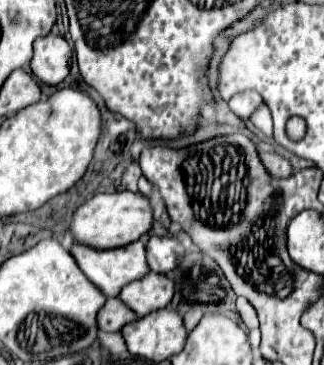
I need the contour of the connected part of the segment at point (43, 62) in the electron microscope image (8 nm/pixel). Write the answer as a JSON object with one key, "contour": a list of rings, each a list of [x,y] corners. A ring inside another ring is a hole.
{"contour":[[[47,35],[33,43],[33,59],[31,59],[31,71],[33,75],[47,83],[57,85],[61,83],[71,69],[71,47],[61,35]]]}

